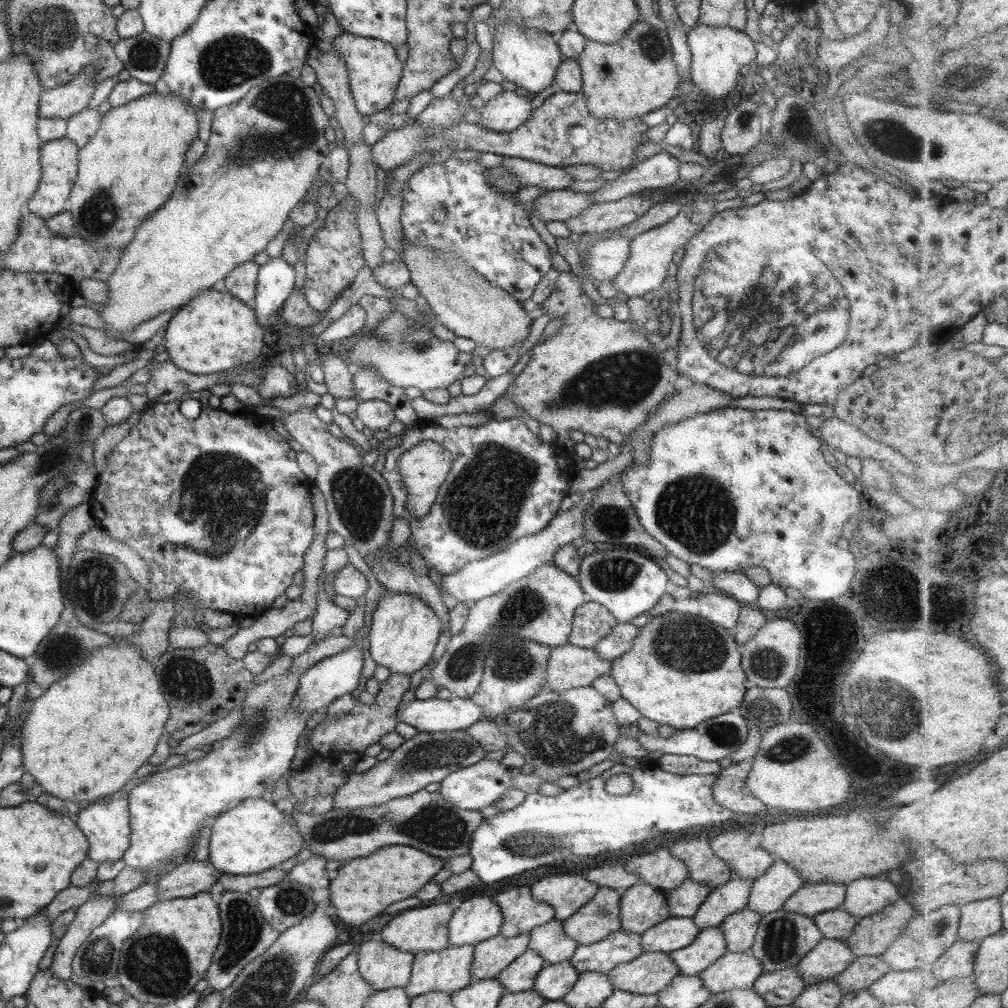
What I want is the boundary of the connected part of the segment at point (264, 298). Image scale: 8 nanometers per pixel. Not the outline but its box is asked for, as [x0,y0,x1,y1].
[253,257,294,324]

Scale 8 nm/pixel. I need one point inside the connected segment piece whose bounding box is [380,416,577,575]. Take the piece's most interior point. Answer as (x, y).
(504, 483)

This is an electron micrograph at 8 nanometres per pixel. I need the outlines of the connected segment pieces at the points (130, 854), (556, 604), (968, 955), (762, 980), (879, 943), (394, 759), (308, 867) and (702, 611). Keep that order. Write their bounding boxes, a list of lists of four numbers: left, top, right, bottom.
[[121,671,305,882],[415,562,585,700],[930,938,980,983],[752,967,805,1007],[845,897,916,957],[333,730,486,810],[286,854,329,890],[697,591,741,630]]

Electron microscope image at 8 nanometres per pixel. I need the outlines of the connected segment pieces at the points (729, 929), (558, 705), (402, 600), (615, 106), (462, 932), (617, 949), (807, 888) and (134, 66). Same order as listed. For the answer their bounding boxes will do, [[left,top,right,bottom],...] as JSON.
[[719,907,760,952],[494,686,619,782],[368,593,441,675],[576,21,678,118],[447,895,502,946],[569,931,641,973],[782,883,846,917],[113,30,169,86]]

